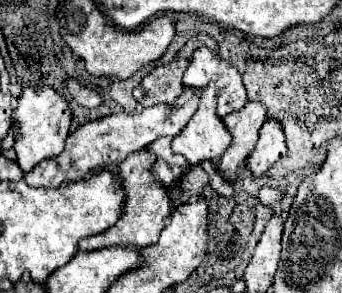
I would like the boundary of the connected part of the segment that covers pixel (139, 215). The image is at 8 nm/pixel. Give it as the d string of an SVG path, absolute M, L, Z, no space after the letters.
M133 152L127 160L123 160L123 164L119 166L119 176L121 176L121 190L125 194L123 200L123 212L119 216L119 220L107 228L105 232L85 238L79 242L79 250L101 250L101 248L109 248L109 246L135 246L135 248L145 248L157 242L159 232L165 224L165 218L171 214L171 202L167 198L167 192L163 188L161 182L157 182L151 176L151 164L153 164L153 156L149 152Z

